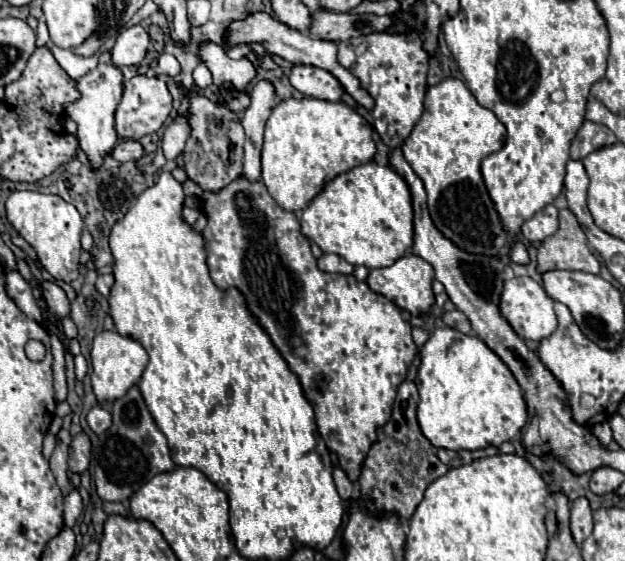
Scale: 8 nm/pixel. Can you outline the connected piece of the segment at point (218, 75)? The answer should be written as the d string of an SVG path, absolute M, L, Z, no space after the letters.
M201 42L197 58L211 70L213 84L217 84L217 86L231 82L237 90L245 90L249 86L249 82L255 78L255 68L247 58L231 60L225 54L223 46L219 46L215 42Z

